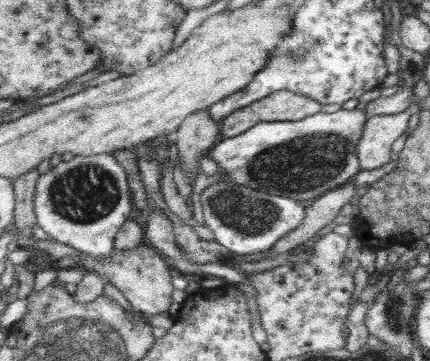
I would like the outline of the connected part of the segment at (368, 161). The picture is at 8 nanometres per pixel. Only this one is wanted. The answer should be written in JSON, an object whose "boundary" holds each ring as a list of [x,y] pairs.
{"boundary":[[[412,113],[375,115],[364,123],[364,131],[356,145],[356,155],[362,170],[378,169],[392,157],[394,141],[408,129]]]}

